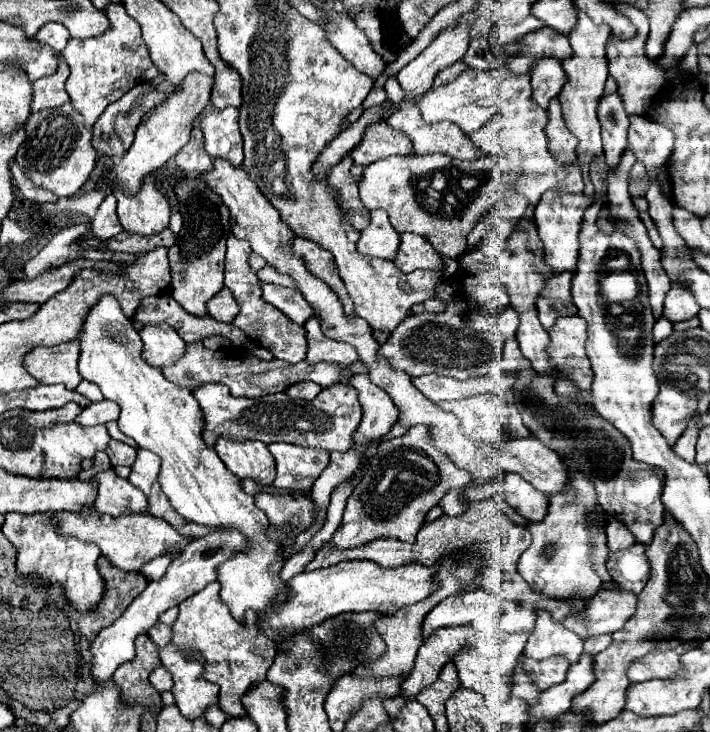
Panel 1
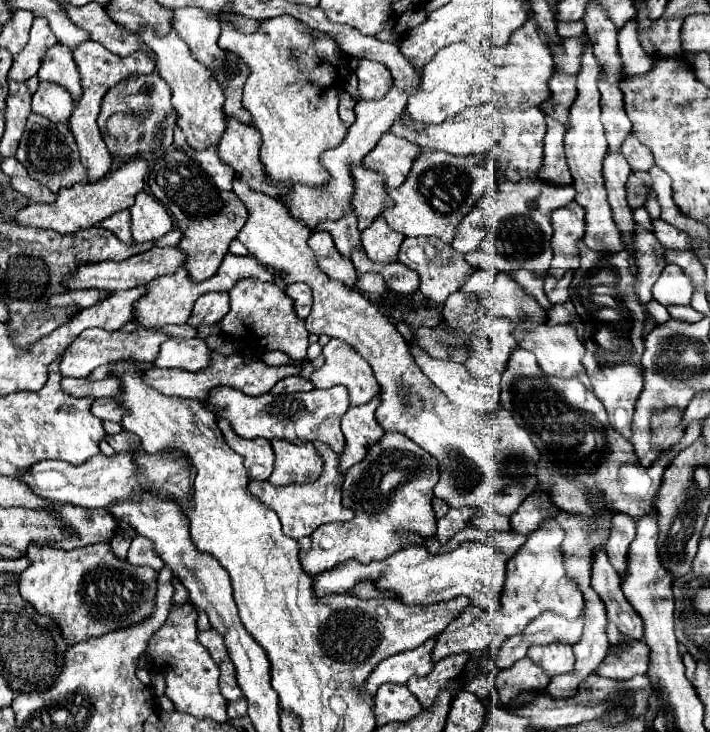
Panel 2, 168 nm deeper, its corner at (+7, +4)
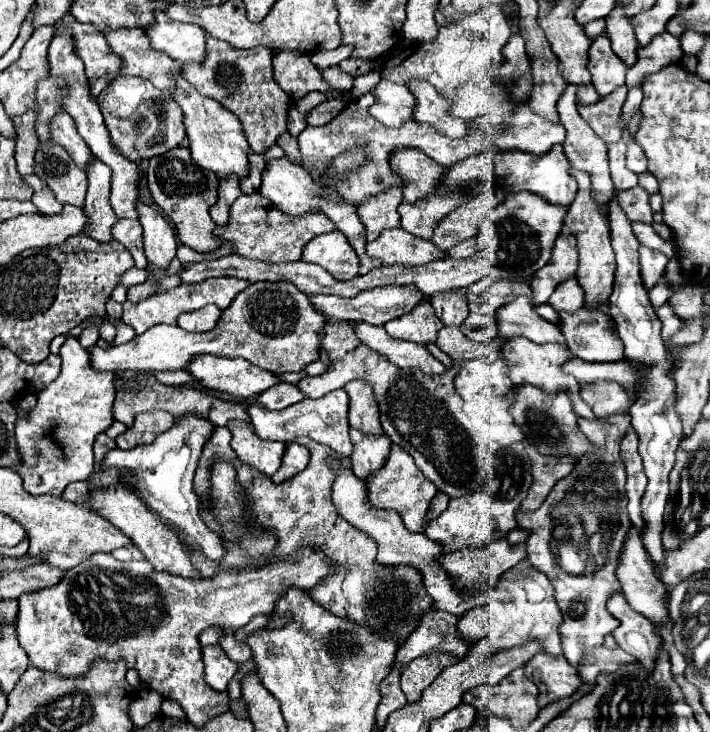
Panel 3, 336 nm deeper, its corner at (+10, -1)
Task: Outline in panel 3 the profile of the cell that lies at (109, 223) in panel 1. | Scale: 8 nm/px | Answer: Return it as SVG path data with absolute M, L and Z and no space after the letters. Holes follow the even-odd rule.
M120 219L118 225L114 225L114 239L132 253L138 269L146 269L148 259L144 255L142 225L138 219Z

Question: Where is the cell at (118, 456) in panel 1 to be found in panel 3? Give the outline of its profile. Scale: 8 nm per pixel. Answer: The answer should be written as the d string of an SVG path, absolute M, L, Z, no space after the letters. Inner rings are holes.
M148 411L148 413L140 413L136 415L136 421L132 427L128 427L118 439L118 449L134 449L136 445L148 443L152 441L156 435L160 435L162 431L170 429L170 425L174 425L176 417L172 413L166 411Z

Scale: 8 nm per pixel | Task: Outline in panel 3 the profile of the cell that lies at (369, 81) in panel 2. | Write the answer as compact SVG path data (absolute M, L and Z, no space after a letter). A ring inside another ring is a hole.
M380 81L374 89L376 103L370 107L370 115L380 123L398 129L402 123L414 119L414 95L408 87L390 81Z

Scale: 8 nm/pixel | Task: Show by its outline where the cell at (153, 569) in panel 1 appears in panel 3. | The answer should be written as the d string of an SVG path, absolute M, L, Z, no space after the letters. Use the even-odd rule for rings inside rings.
M130 545L130 547L122 547L122 549L114 549L112 557L116 557L118 561L140 561L140 559L144 559L142 553L140 553L134 545Z

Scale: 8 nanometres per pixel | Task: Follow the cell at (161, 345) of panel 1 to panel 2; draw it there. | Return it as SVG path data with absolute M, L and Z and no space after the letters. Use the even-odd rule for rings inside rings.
M167 338L153 366L157 368L181 368L181 370L201 370L209 362L209 348L201 338Z

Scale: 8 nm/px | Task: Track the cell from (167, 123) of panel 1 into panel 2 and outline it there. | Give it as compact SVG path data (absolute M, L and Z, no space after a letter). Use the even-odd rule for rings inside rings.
M139 154L133 156L127 164L111 172L109 176L97 180L97 182L85 182L85 184L75 184L71 188L61 188L57 192L57 200L53 204L29 204L27 208L19 210L15 222L23 226L35 226L35 228L47 228L55 230L59 234L71 234L77 230L85 230L101 222L103 218L111 216L117 210L125 210L133 204L135 194L143 190L145 186L145 176L149 170L149 162Z

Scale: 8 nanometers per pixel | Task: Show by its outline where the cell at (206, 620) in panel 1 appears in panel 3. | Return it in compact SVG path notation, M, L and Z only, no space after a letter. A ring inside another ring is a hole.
M220 645L204 647L204 665L206 665L206 681L216 691L226 691L230 679L238 671L238 665L224 653Z

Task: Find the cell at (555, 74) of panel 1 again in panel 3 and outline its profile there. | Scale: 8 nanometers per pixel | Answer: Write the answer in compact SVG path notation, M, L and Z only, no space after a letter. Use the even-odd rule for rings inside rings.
M568 85L562 99L558 101L558 115L560 115L560 121L562 125L566 127L566 143L564 143L564 153L566 157L570 159L570 163L580 169L580 171L586 171L590 173L592 177L592 191L594 191L594 201L600 205L600 209L604 209L604 215L608 215L608 203L614 199L616 195L616 187L610 179L610 173L608 173L608 147L606 143L590 129L590 125L578 115L578 107L576 107L576 87L574 85Z

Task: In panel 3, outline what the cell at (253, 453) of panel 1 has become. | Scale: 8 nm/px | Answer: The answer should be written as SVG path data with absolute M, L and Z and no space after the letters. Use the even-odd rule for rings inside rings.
M234 419L228 423L228 427L232 431L232 447L244 463L256 467L268 477L278 471L284 451L286 451L286 443L260 439L254 433L252 425L244 421Z

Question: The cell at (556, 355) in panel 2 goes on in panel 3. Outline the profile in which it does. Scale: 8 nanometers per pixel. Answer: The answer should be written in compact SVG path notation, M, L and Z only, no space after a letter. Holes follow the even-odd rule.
M516 337L512 341L512 351L506 351L506 347L502 349L502 355L504 355L504 361L508 363L508 377L512 379L514 387L520 387L520 385L532 385L532 387L538 387L546 393L568 393L572 397L572 403L574 403L574 411L580 415L580 417L586 417L586 419L594 419L594 413L592 409L582 401L580 397L580 387L578 383L574 381L574 377L562 373L562 361L566 361L566 357L572 357L570 355L570 350L563 345L557 343L546 343L543 346L534 345L532 341L524 341L522 337ZM544 349L544 351L543 351ZM562 355L562 359L560 359ZM534 356L544 356L544 357L534 357ZM551 361L560 361L560 363L551 363Z

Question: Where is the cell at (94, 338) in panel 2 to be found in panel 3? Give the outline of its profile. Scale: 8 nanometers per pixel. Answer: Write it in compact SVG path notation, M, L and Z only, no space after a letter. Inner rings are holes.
M262 281L248 285L242 293L238 293L230 309L222 311L218 325L206 333L190 333L178 325L154 325L124 345L110 349L96 345L90 353L92 365L98 371L178 371L186 369L198 355L212 353L220 357L246 357L262 369L288 373L302 371L318 359L324 321L326 317L314 309L308 295L294 283Z

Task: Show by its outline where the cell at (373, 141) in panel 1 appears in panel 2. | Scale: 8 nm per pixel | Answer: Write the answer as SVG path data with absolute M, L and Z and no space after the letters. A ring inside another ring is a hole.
M389 130L381 136L377 146L363 158L361 166L381 174L385 178L385 186L397 188L397 184L405 180L405 172L409 172L409 164L413 162L413 156L417 156L417 152L417 144Z

